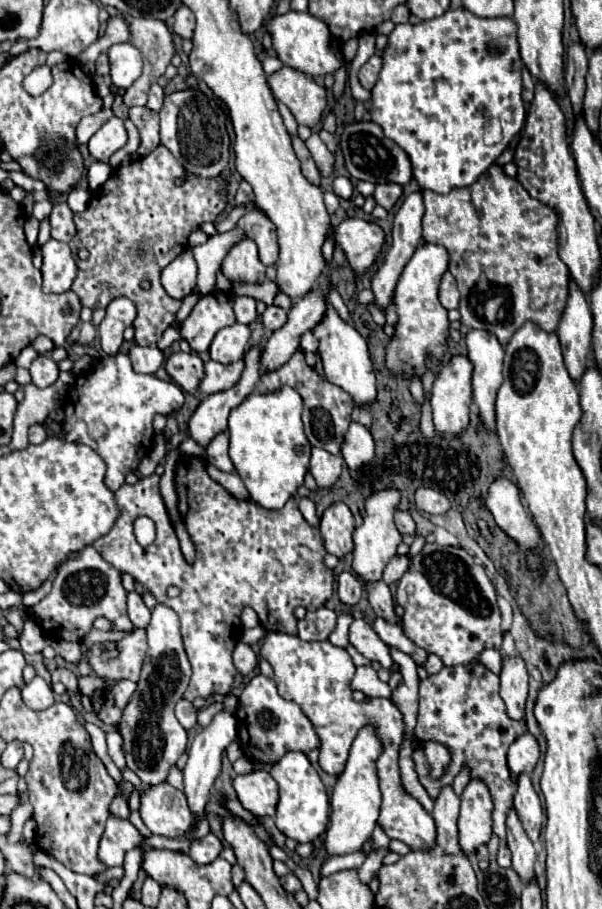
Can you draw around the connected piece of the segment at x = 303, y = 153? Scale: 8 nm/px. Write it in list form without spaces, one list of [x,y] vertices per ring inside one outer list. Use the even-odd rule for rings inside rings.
[[[293,138],[293,148],[295,148],[295,154],[297,154],[299,162],[301,162],[301,172],[303,172],[303,176],[305,176],[311,184],[319,186],[321,176],[319,176],[319,170],[317,170],[317,166],[315,166],[315,162],[313,162],[307,146],[305,146],[299,138]]]

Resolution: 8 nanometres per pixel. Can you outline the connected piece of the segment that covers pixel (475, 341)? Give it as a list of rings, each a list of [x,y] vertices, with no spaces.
[[[471,330],[467,334],[465,342],[467,342],[469,358],[475,366],[475,370],[473,370],[473,402],[479,408],[479,416],[481,416],[485,430],[495,432],[495,396],[497,396],[497,390],[503,382],[503,376],[501,376],[503,346],[499,344],[499,340],[495,340],[495,336],[491,336],[489,332],[483,332],[483,330]]]

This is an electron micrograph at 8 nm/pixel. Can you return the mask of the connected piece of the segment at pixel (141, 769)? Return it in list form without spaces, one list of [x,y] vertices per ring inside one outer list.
[[[157,604],[153,608],[153,618],[147,626],[147,640],[149,640],[149,652],[143,660],[143,672],[131,702],[123,708],[117,732],[123,738],[127,768],[133,770],[143,784],[151,786],[165,782],[169,768],[179,760],[179,756],[187,748],[185,728],[175,718],[175,704],[183,698],[189,686],[191,664],[183,650],[179,616],[169,606]]]

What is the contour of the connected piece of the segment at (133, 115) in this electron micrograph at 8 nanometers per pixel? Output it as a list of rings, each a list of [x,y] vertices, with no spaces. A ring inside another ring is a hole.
[[[133,106],[129,110],[129,120],[137,126],[141,134],[141,146],[137,150],[137,158],[147,156],[147,152],[159,146],[159,114],[149,110],[147,106]]]

